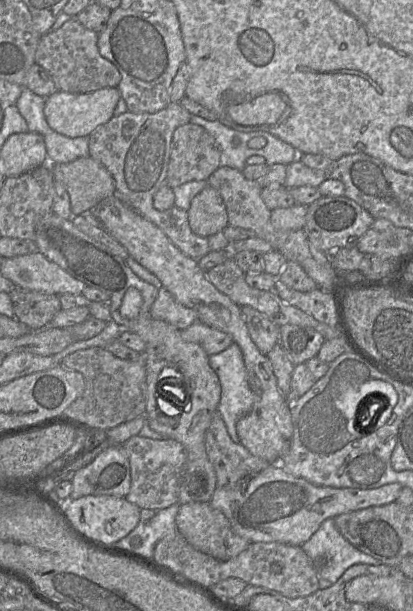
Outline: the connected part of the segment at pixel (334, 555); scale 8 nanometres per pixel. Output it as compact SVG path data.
M333 518L323 521L318 530L301 546L301 548L312 560L319 577L328 580L332 584L354 564L369 564L372 566L382 565L381 561L363 553L350 544L337 529Z

